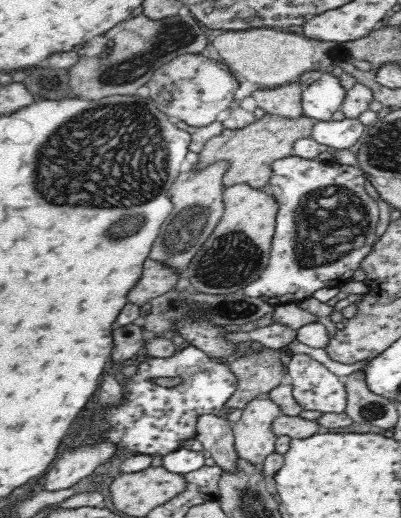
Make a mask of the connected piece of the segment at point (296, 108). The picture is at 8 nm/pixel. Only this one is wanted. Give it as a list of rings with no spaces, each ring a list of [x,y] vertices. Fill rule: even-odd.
[[[293,81],[275,88],[255,90],[252,96],[257,107],[269,115],[280,115],[285,119],[297,119],[302,115],[302,90],[299,81]]]

